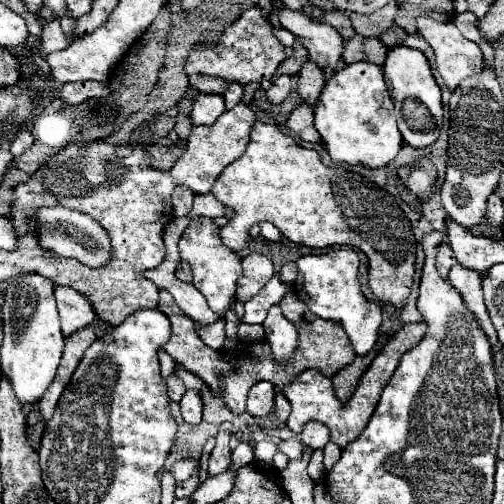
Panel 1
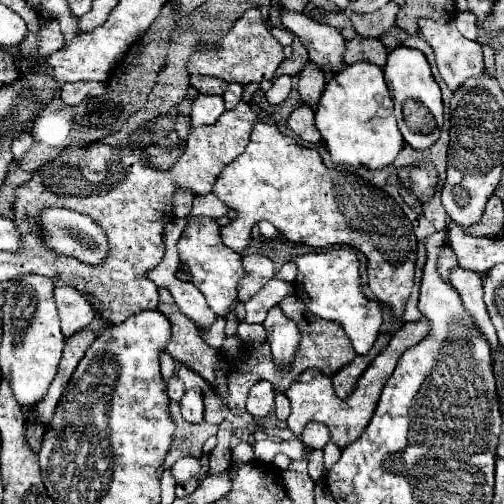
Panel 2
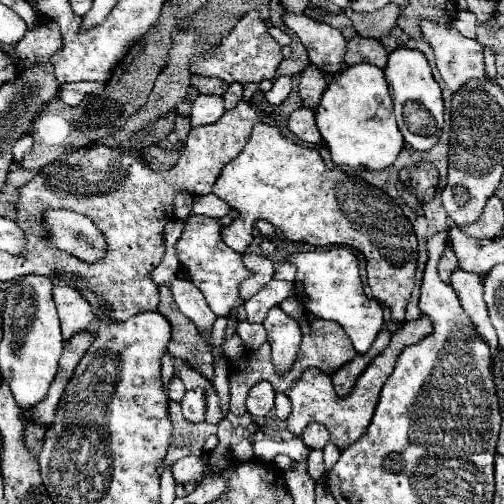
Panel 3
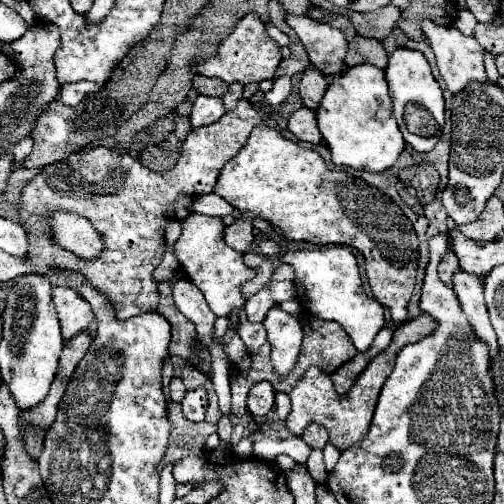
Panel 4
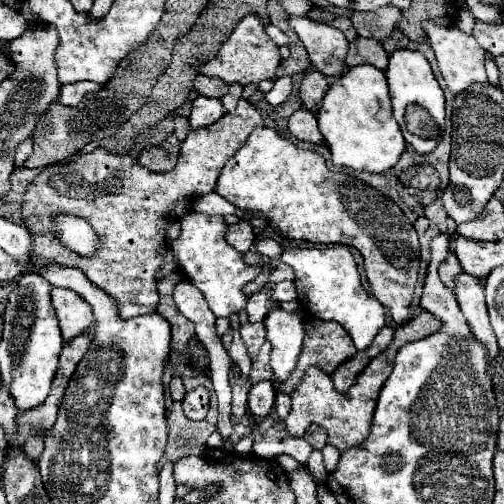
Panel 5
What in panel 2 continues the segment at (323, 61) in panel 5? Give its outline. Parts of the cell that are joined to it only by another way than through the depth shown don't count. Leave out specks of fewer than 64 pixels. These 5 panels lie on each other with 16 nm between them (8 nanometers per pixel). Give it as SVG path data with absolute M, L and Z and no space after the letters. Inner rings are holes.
M286 8L280 12L280 20L286 30L300 38L300 42L308 50L310 60L320 70L338 70L338 64L344 56L344 38L336 28L316 22L302 12L290 12Z

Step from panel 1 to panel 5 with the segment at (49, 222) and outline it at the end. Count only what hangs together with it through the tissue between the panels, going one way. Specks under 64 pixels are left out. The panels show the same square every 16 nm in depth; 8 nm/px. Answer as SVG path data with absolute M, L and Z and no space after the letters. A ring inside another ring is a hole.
M56 214L54 222L58 242L78 256L94 256L100 248L100 238L96 236L88 220L72 214Z

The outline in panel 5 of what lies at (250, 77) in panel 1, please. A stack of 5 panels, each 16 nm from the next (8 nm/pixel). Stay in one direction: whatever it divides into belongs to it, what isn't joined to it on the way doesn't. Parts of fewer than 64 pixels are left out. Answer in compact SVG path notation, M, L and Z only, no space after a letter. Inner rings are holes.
M248 14L244 16L236 28L232 30L232 34L226 38L226 42L220 46L218 54L200 64L198 66L198 72L204 74L204 76L216 76L216 78L222 78L224 82L232 84L232 82L238 82L242 86L246 84L252 84L252 82L262 82L262 80L272 80L274 78L274 72L280 64L280 52L278 52L278 46L268 38L266 30L264 30L264 24L260 22L260 18L256 14Z

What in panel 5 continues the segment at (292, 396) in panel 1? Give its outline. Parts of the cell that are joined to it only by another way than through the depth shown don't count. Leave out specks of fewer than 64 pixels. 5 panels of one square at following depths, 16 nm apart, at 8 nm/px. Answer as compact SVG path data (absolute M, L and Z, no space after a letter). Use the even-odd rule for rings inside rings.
M424 310L416 318L412 318L408 324L398 326L390 346L364 368L364 372L356 378L356 382L352 384L352 388L346 394L336 392L336 388L334 388L334 384L332 384L332 380L330 380L330 376L326 372L322 372L320 368L308 368L302 382L290 394L292 410L290 410L288 418L286 418L288 432L292 436L302 436L310 424L318 424L318 426L326 428L328 444L332 444L340 452L346 452L348 448L358 446L370 434L370 424L372 424L376 400L378 400L382 384L386 382L386 378L390 376L390 372L394 368L394 358L396 358L398 350L406 342L416 342L416 340L422 340L422 338L434 334L438 330L438 326L440 326L440 322L432 314L428 314Z

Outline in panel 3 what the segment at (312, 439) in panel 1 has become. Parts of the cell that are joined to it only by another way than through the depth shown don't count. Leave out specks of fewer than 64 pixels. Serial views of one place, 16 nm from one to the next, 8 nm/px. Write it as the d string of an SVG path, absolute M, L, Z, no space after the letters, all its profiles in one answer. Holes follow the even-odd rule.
M312 422L312 424L308 424L306 428L304 428L304 432L302 432L302 442L308 446L308 448L324 448L326 446L326 442L330 440L330 434L328 434L328 430L322 426L322 424L318 424L318 422Z

